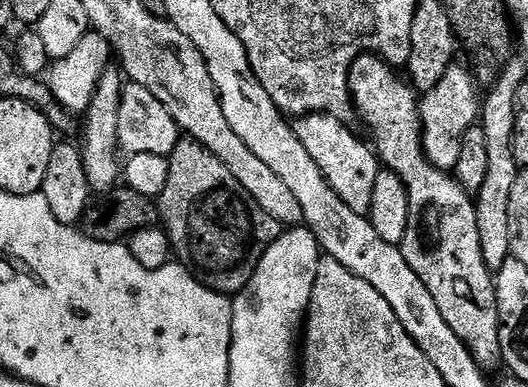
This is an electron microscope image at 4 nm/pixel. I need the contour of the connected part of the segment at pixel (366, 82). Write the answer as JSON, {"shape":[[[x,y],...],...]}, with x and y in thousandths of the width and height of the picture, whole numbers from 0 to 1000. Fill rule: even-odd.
{"shape":[[[691,137],[669,158],[661,176],[661,248],[669,253],[674,300],[684,300],[688,320],[699,331],[703,351],[714,362],[710,393],[714,413],[735,444],[759,463],[771,494],[771,597],[758,628],[763,669],[801,721],[801,742],[816,752],[831,814],[847,824],[847,845],[892,907],[905,943],[943,941],[949,933],[945,886],[945,804],[941,801],[941,742],[936,708],[915,680],[915,638],[907,638],[907,576],[898,512],[867,473],[856,444],[824,432],[809,411],[797,367],[797,284],[794,251],[765,196],[752,199],[754,181],[731,163],[722,147]]]}

